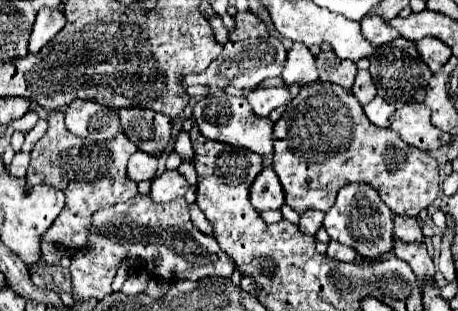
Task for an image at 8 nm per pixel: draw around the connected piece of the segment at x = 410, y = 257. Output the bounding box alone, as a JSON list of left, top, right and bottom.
[394,240,436,286]

